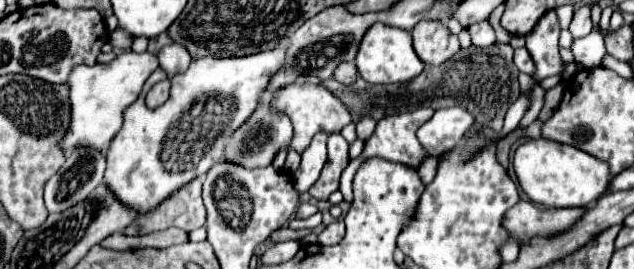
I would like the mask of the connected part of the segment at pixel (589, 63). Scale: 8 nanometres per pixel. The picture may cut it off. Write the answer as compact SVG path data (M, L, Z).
M594 32L594 34L588 34L584 38L574 38L572 40L572 54L574 54L574 60L578 64L582 64L584 68L594 68L594 66L600 66L600 60L602 56L606 54L606 48L604 48L604 38Z

